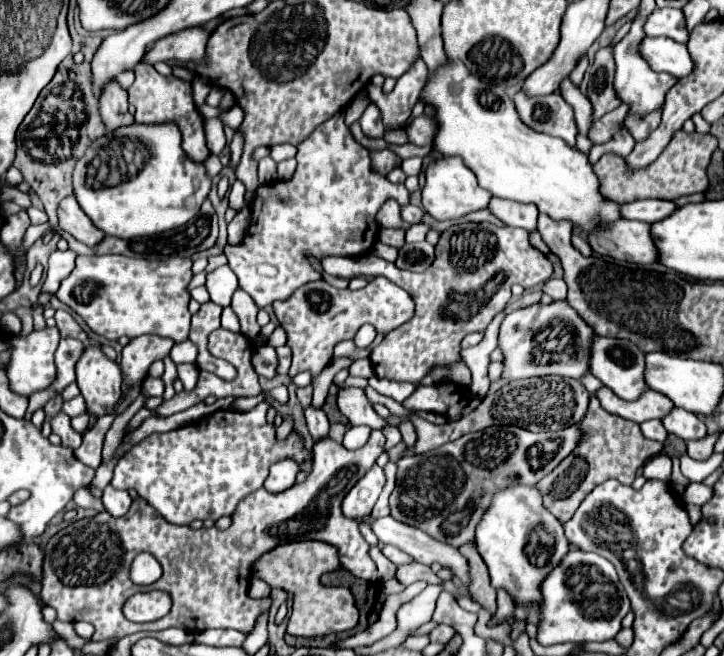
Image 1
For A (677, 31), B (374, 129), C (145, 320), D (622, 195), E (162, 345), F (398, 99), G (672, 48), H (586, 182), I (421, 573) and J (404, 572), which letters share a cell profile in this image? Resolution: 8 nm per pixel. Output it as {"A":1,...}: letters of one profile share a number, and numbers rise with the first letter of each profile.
{"A":1,"B":2,"C":3,"D":4,"E":5,"F":6,"G":7,"H":8,"I":9,"J":9}

